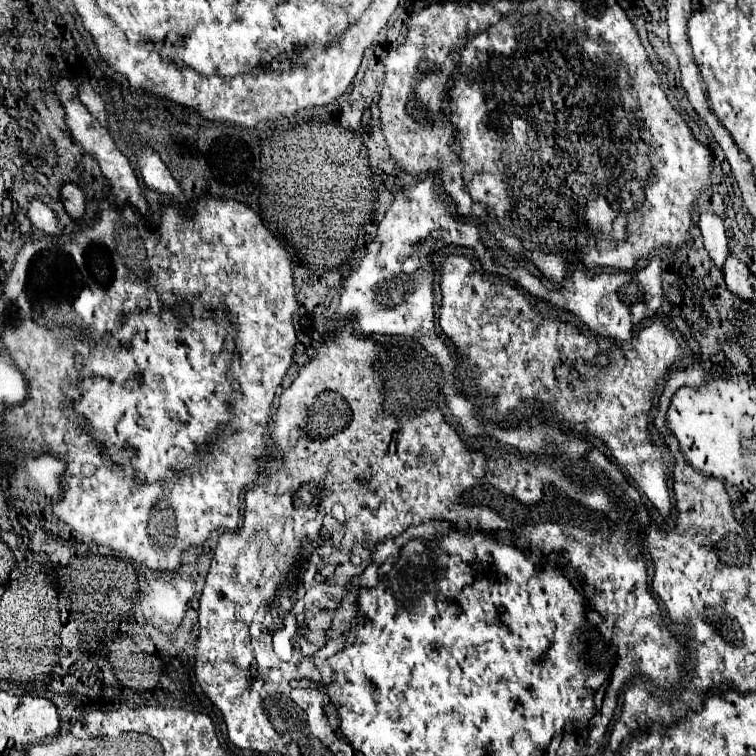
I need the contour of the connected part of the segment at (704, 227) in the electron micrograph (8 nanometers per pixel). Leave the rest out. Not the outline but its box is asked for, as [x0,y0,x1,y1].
[700,213,730,271]

